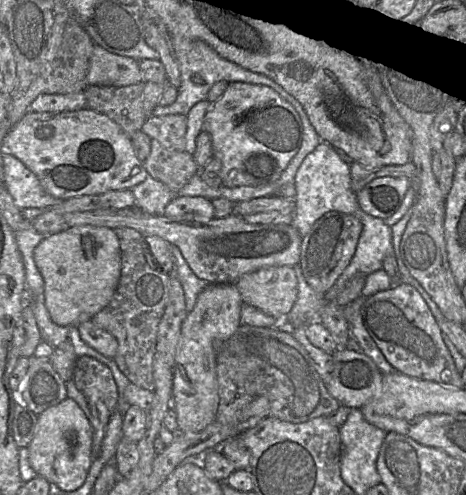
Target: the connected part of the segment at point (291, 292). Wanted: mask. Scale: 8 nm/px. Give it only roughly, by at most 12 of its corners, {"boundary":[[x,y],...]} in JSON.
{"boundary":[[290,266],[261,268],[235,285],[244,304],[275,319],[297,299]]}

